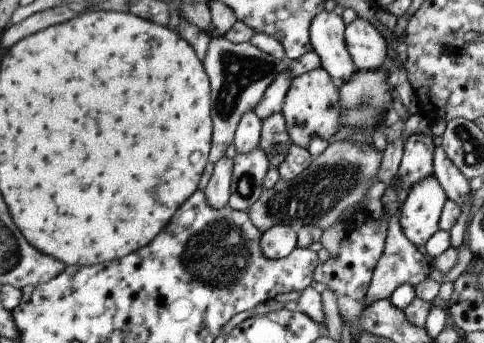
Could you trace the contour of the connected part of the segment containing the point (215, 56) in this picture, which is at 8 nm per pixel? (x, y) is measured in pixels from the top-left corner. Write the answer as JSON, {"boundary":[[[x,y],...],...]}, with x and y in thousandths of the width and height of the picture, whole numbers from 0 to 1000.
{"boundary":[[[461,105],[434,108],[417,187],[432,233],[436,417],[428,472],[436,472],[438,484],[463,449],[467,429],[481,414],[481,385],[500,332],[523,321],[576,210],[595,201],[603,227],[663,192],[659,163],[647,143],[614,172],[587,166],[574,175],[543,155],[514,120],[481,125]]]}

